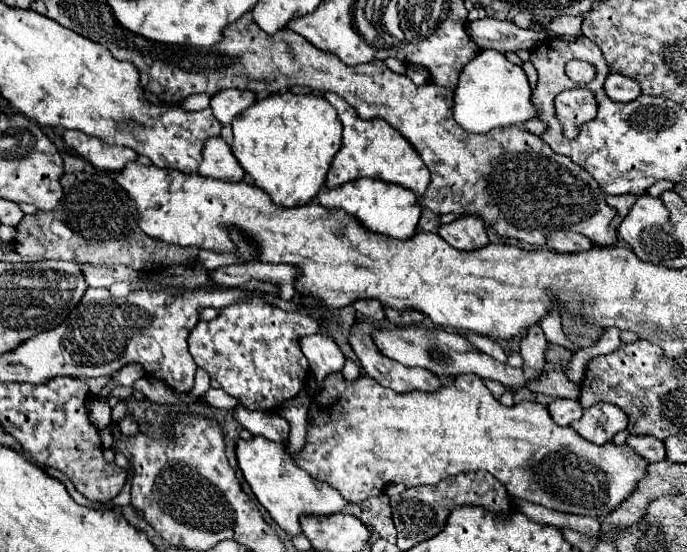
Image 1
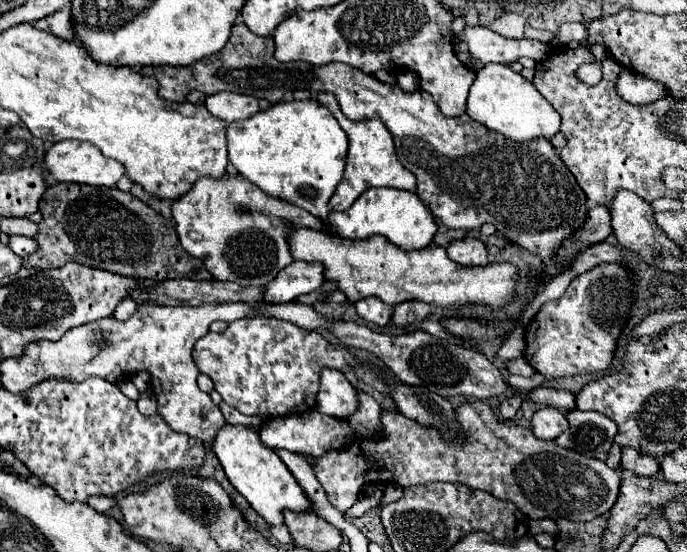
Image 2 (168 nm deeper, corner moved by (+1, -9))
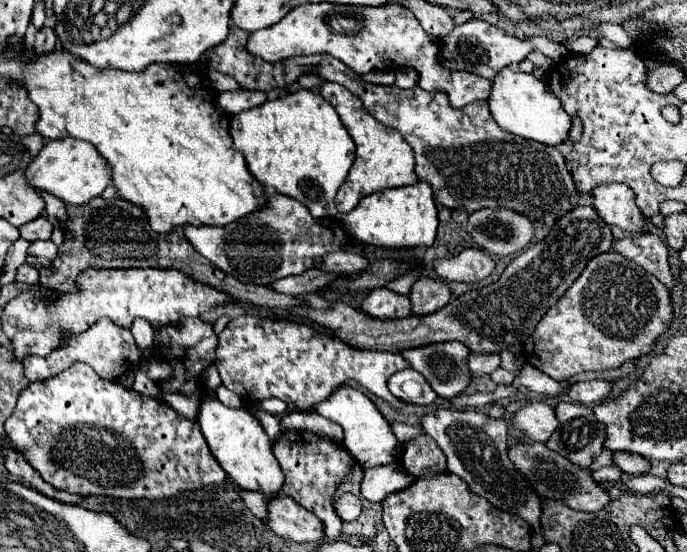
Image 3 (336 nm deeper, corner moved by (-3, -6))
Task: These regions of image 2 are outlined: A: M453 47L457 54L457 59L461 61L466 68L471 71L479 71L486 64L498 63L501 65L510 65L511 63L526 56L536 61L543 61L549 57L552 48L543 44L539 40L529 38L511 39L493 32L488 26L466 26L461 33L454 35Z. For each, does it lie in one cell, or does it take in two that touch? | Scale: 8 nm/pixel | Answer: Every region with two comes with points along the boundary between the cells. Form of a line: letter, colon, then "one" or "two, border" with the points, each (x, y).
A: one

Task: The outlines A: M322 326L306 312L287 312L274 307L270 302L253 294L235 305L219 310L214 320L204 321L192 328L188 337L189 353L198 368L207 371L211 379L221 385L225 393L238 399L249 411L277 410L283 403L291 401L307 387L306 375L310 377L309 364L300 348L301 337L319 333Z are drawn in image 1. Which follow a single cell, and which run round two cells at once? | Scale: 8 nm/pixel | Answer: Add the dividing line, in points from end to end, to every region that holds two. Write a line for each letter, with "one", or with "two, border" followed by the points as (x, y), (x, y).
A: one

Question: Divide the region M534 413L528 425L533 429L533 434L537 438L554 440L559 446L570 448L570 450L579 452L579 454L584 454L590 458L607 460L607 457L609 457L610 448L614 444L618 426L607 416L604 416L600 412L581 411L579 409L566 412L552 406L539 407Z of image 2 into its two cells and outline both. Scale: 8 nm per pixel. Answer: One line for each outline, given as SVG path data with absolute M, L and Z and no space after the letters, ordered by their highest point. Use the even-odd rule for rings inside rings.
M546 406L539 407L534 413L528 425L533 429L534 436L539 439L555 440L569 428L566 411Z
M573 409L566 416L569 428L554 442L590 458L607 460L618 431L617 424L596 411Z

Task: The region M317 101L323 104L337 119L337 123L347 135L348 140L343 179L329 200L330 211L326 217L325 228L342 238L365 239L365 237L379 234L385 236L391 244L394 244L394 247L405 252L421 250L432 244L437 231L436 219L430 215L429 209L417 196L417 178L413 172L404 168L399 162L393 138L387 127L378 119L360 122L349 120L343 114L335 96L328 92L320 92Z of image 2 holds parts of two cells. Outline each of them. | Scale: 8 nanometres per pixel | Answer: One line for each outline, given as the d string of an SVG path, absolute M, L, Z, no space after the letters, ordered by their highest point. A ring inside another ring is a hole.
M320 92L317 101L323 104L337 119L337 123L347 135L348 140L343 179L339 182L335 193L329 200L328 206L330 209L347 210L365 190L372 187L388 187L407 190L408 192L417 191L417 178L413 175L413 172L404 168L399 162L393 138L387 127L381 123L381 120L371 119L360 122L349 120L343 114L335 96L328 94L328 92Z
M372 187L365 190L347 210L330 209L325 228L342 238L365 239L365 237L379 234L385 236L401 251L412 252L432 244L437 224L436 219L430 215L429 209L422 203L416 192Z

